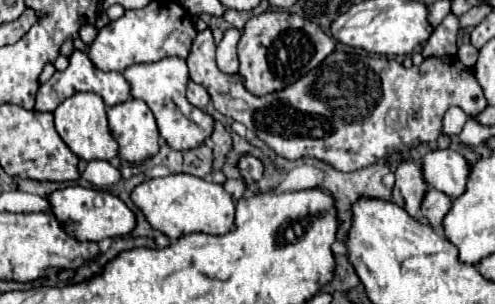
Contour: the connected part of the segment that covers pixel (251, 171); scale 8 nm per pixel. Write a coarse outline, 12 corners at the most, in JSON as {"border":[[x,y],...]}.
{"border":[[243,156],[239,168],[247,182],[259,180],[263,164]]}

